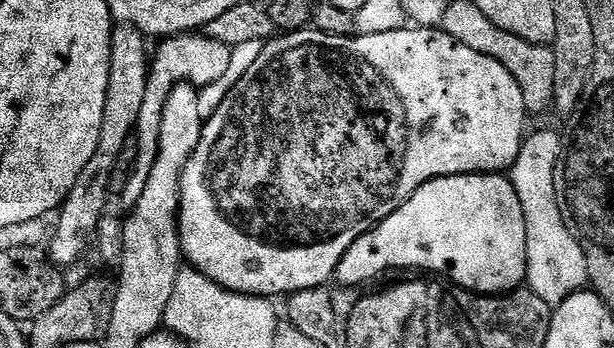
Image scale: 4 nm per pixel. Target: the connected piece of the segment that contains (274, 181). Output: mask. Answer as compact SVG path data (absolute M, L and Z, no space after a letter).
M312 28L282 33L265 42L259 60L255 60L255 64L243 72L243 80L227 92L223 104L215 108L215 116L204 119L201 139L191 160L187 160L181 177L181 211L177 223L184 261L228 290L266 300L276 299L276 294L288 296L307 288L324 286L336 275L347 248L351 248L359 236L395 213L425 182L456 174L508 171L519 156L521 143L527 134L525 118L523 92L519 92L519 84L515 84L515 76L511 76L499 60L491 60L491 56L483 56L483 52L467 48L467 44L459 44L440 28L406 28L348 38L327 36Z

